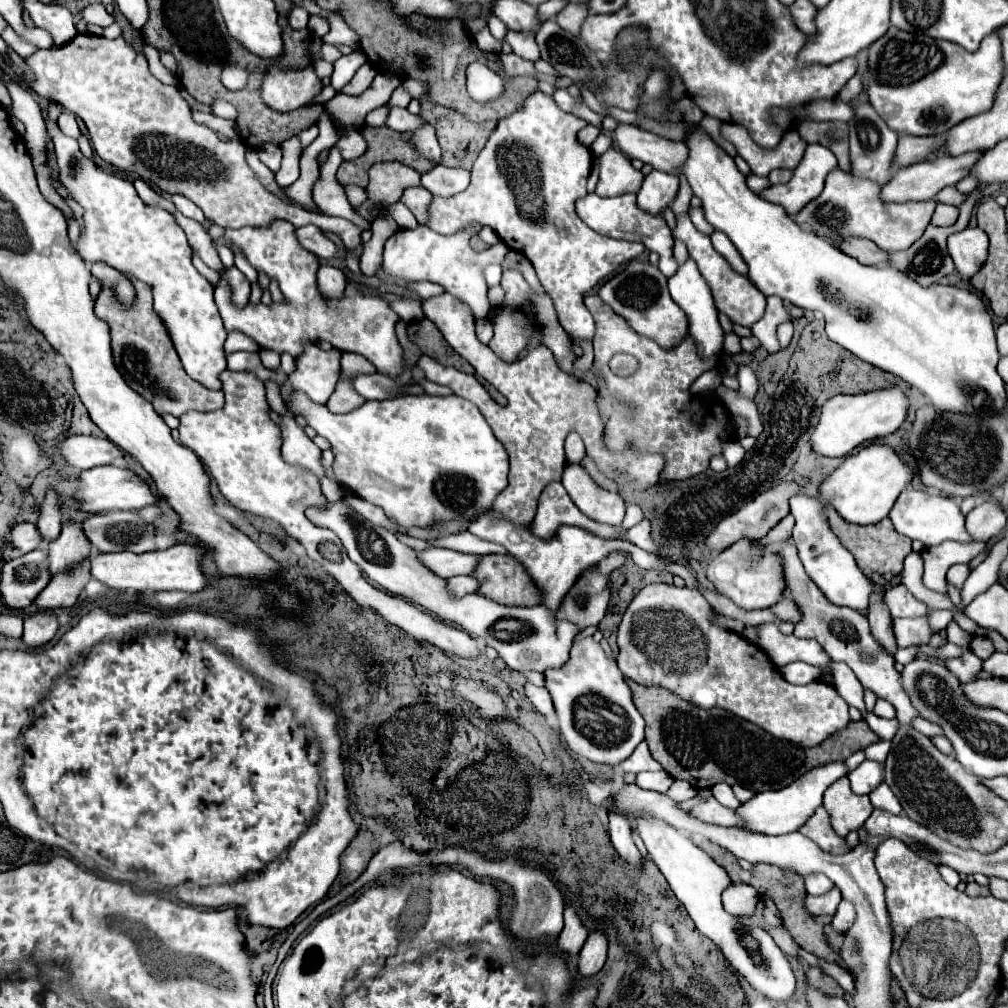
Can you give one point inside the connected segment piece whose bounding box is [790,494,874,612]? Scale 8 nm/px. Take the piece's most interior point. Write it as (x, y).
(836, 573)

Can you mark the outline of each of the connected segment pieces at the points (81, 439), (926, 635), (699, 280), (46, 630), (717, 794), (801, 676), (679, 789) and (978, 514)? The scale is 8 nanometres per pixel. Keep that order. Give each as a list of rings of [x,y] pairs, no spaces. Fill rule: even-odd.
[[[68,436],[58,444],[58,448],[64,460],[80,470],[108,466],[114,464],[118,458],[124,458],[124,452],[108,438],[96,436]]]
[[[928,614],[916,618],[894,618],[894,636],[900,648],[928,644],[932,634],[934,632],[928,624]]]
[[[688,260],[684,266],[678,268],[678,272],[668,280],[668,288],[670,288],[670,296],[672,300],[686,312],[688,316],[688,326],[690,326],[690,334],[694,336],[696,344],[698,344],[698,350],[700,350],[700,356],[714,356],[722,350],[722,340],[724,340],[724,330],[720,328],[720,322],[718,322],[718,312],[716,312],[716,306],[714,306],[714,300],[712,300],[712,292],[710,292],[710,286],[708,282],[702,278],[698,266],[694,260]]]
[[[36,612],[36,614],[32,614],[32,616],[26,618],[22,640],[24,640],[30,648],[44,646],[48,640],[54,638],[58,626],[60,626],[60,624],[58,624],[58,618],[56,618],[54,614]]]
[[[716,784],[716,786],[712,788],[712,792],[714,792],[714,798],[716,798],[720,804],[724,804],[724,806],[728,806],[728,808],[738,808],[738,806],[740,806],[740,800],[734,796],[732,786],[728,786],[728,784]]]
[[[797,661],[787,664],[780,669],[785,680],[796,685],[806,685],[820,678],[822,670],[815,666]]]
[[[676,780],[674,786],[668,790],[668,796],[672,796],[676,802],[684,802],[694,798],[698,790],[685,780]]]
[[[986,502],[976,506],[966,516],[966,530],[974,536],[974,540],[990,540],[992,536],[1000,534],[1006,528],[1006,514],[996,508],[996,504]]]

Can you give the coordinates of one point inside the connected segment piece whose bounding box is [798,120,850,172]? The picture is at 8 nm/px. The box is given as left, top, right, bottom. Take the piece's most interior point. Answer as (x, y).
(834, 135)

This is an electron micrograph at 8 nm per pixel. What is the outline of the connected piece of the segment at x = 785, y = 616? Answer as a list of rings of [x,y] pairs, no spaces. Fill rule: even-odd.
[[[790,596],[788,598],[782,598],[776,606],[772,606],[770,608],[780,620],[788,620],[788,622],[798,622],[800,618],[802,618],[802,612],[800,612],[800,608],[796,606],[796,602],[794,600],[790,600]]]

